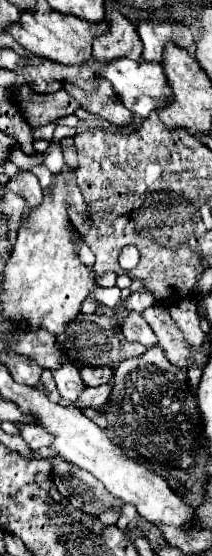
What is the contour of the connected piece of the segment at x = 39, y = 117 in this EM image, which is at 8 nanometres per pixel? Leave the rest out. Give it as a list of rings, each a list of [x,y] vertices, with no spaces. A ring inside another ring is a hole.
[[[19,86],[17,96],[21,100],[25,120],[33,128],[41,128],[57,118],[69,116],[79,108],[79,102],[71,98],[65,90],[53,94],[33,94],[27,86]]]

